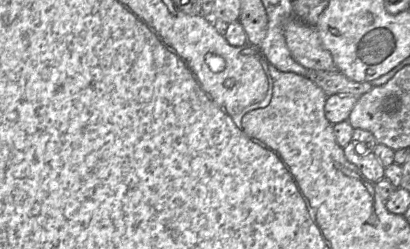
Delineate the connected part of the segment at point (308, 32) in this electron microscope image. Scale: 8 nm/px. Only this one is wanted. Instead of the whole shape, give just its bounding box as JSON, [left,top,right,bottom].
[284,16,337,71]

